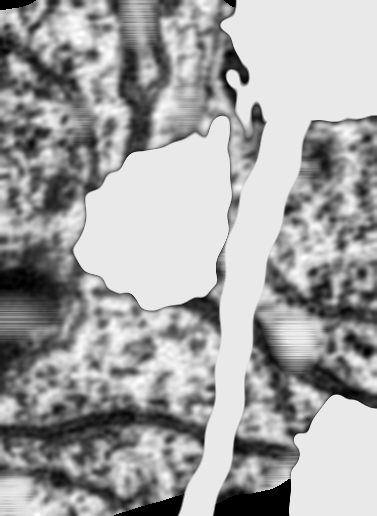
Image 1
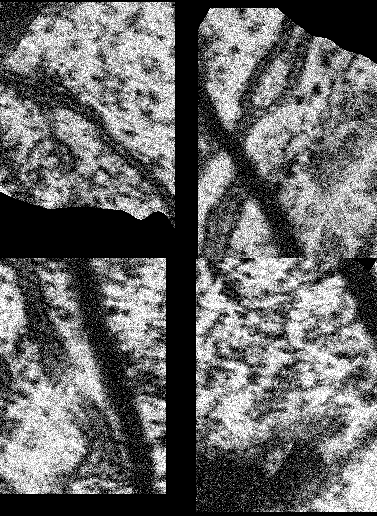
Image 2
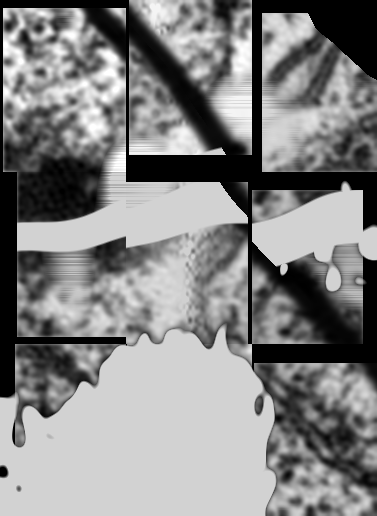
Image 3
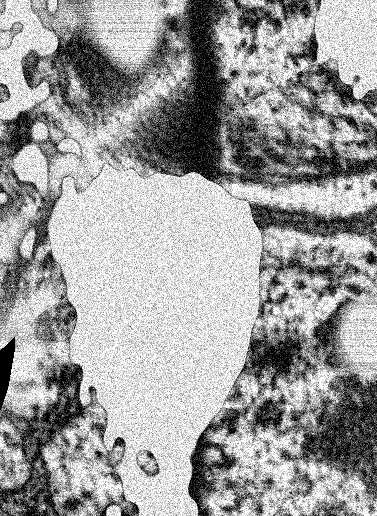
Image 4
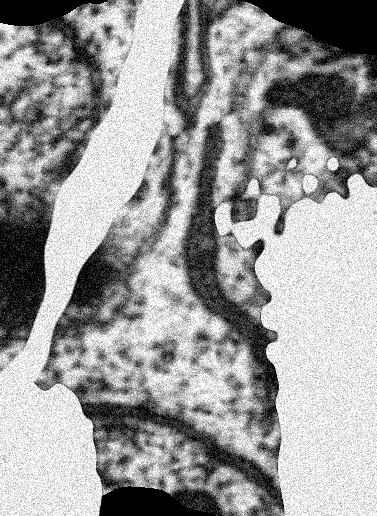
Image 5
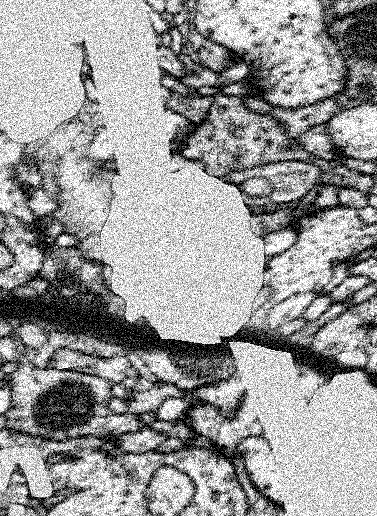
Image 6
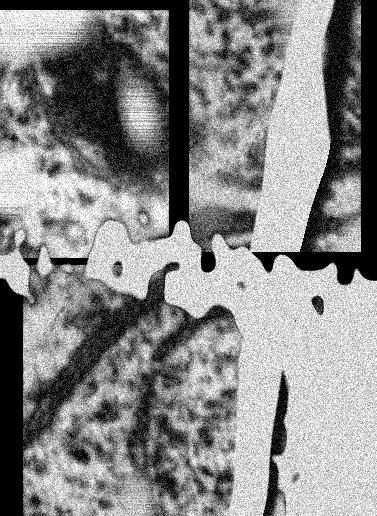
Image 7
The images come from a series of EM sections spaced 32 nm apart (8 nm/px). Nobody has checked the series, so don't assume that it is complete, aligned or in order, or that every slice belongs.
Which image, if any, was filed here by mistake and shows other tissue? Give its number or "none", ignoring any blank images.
6

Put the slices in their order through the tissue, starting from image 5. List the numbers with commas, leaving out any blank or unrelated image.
5, 1, 7, 4, 2, 3

